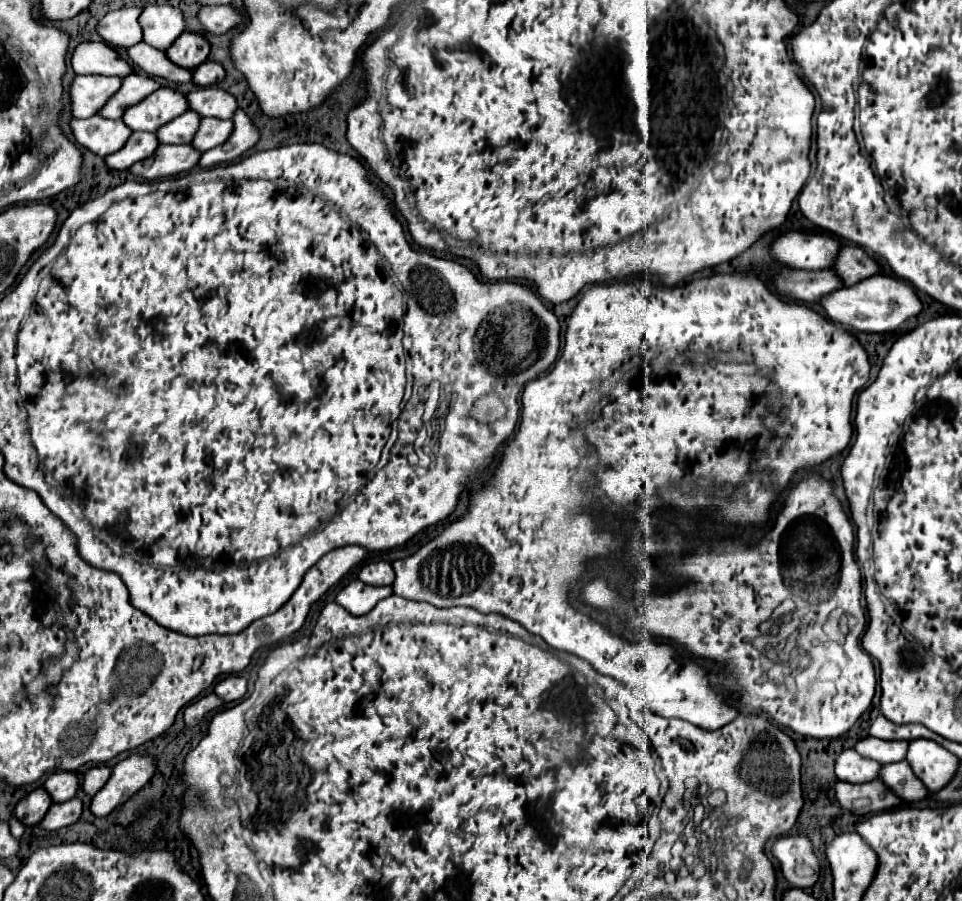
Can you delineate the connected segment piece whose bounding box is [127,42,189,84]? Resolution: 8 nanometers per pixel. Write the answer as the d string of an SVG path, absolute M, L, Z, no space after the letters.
M143 42L127 48L127 56L139 74L145 74L155 80L163 80L165 84L189 82L189 70L173 66L173 62L165 58L165 52L155 50Z

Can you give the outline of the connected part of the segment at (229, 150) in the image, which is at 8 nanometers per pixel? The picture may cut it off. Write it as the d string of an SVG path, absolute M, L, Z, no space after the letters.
M241 108L235 110L231 120L233 120L231 136L221 146L215 146L215 148L203 152L199 158L199 164L197 164L199 168L211 168L217 164L227 164L233 158L237 158L239 154L243 154L245 150L249 150L251 146L255 146L255 142L259 140L259 132L255 130L253 122L245 116L245 112Z

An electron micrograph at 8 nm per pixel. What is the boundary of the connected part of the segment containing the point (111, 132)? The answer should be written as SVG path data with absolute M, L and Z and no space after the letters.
M91 116L85 120L73 118L69 128L77 144L101 158L117 152L131 134L131 130L121 120L105 120L101 116Z

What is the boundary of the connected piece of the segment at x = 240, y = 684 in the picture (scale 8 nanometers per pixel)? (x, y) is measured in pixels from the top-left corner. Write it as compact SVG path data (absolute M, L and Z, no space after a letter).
M227 676L219 684L215 684L215 694L225 702L235 702L243 698L247 692L247 680L243 676Z

